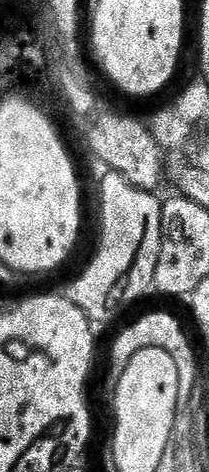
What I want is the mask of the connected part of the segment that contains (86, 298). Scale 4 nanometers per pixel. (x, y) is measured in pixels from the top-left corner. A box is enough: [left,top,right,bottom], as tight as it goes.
[65,172,161,323]

